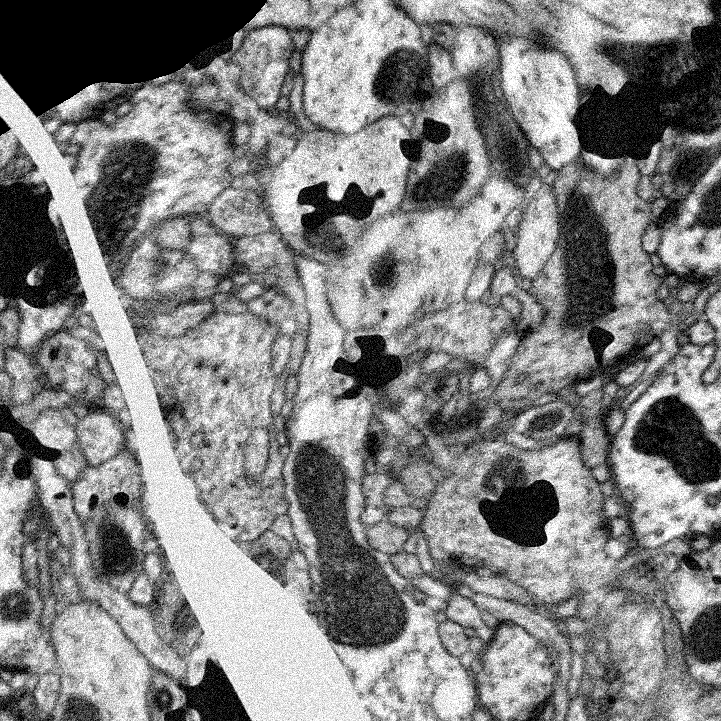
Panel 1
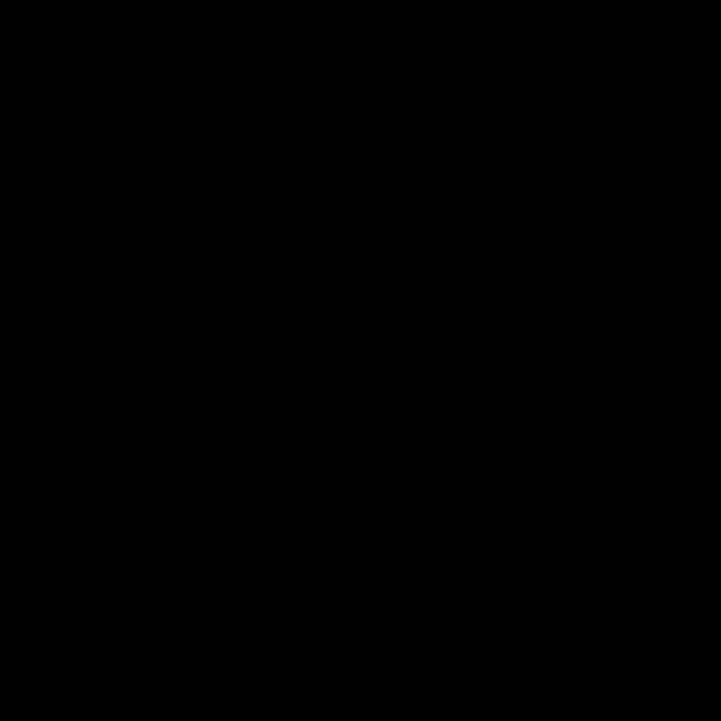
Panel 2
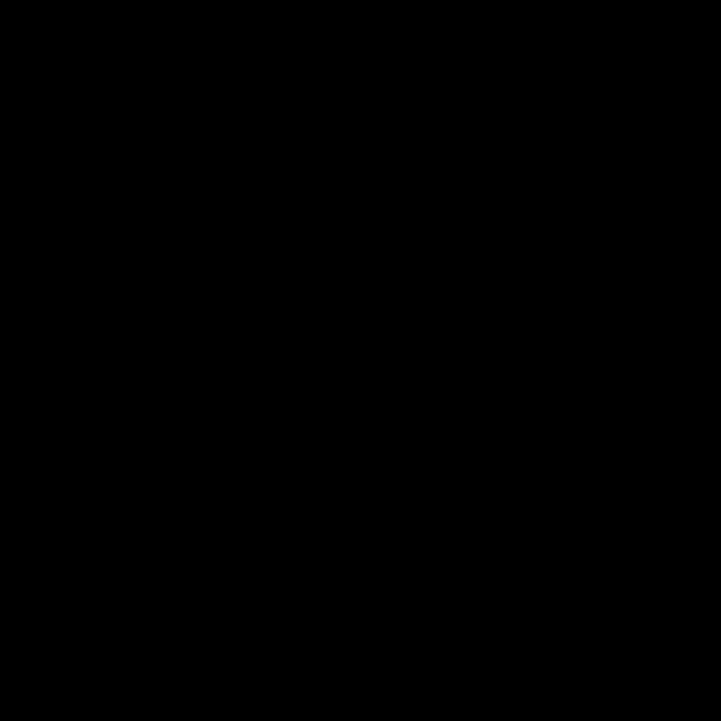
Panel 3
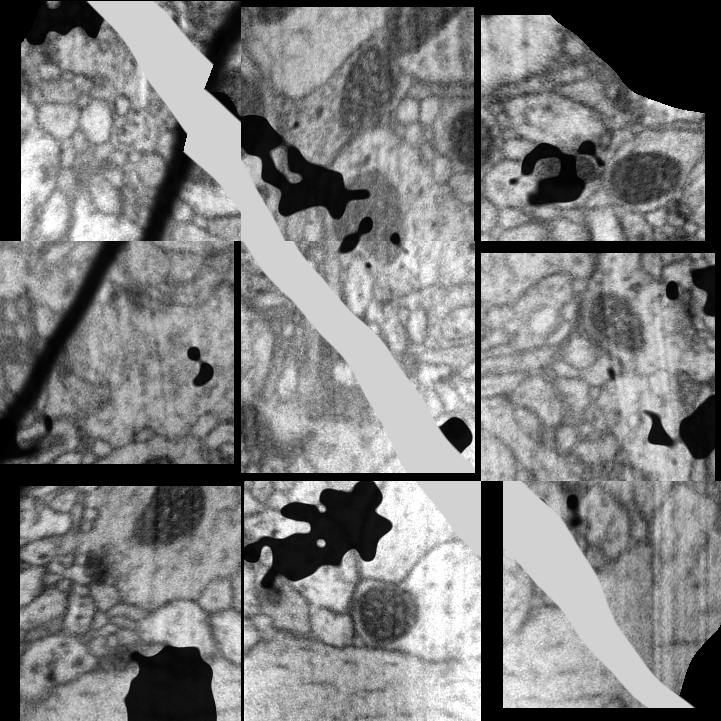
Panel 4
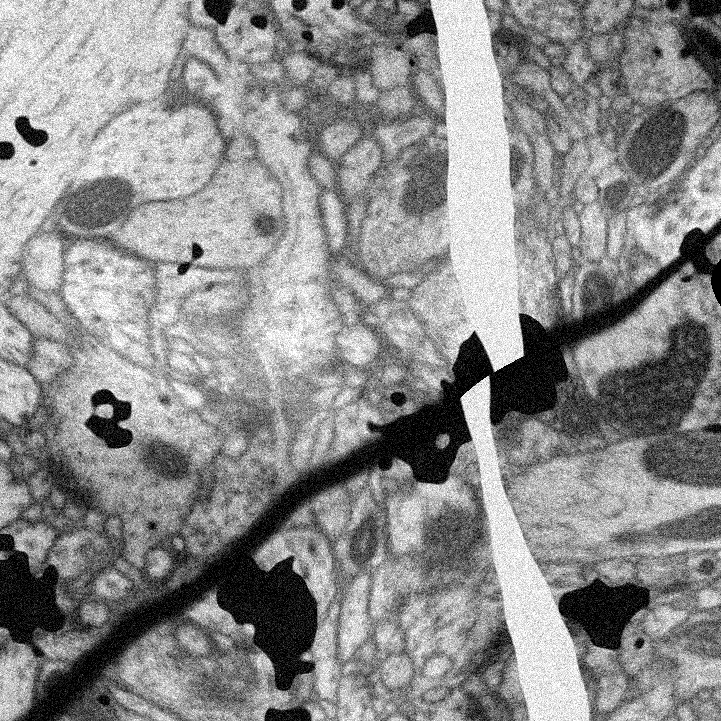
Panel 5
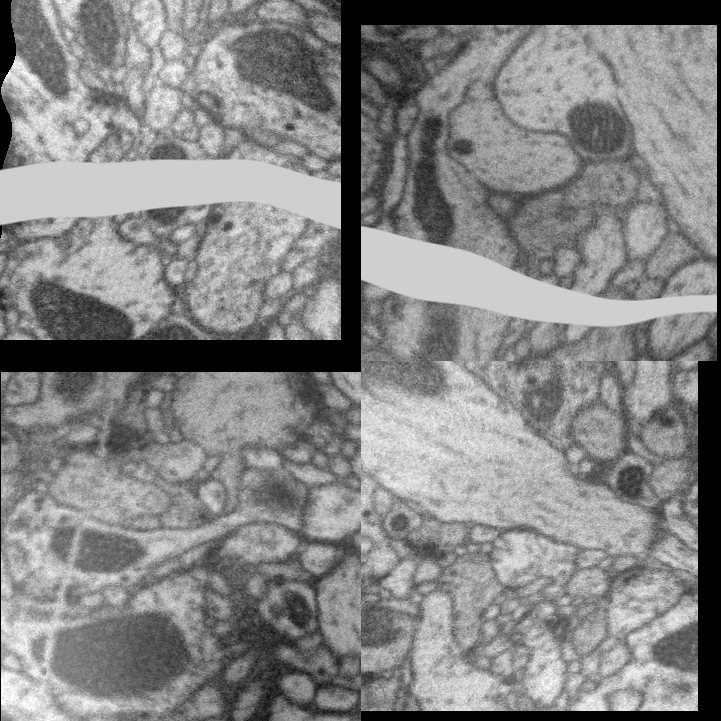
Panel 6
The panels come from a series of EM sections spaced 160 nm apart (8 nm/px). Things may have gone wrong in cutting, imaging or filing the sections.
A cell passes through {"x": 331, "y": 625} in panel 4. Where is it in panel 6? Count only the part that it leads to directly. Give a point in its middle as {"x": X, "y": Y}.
{"x": 645, "y": 226}

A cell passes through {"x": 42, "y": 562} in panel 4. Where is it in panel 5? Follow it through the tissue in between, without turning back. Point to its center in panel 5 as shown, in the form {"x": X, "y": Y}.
{"x": 68, "y": 555}

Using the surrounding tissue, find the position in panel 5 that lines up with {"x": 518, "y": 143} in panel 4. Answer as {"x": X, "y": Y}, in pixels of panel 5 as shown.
{"x": 613, "y": 264}

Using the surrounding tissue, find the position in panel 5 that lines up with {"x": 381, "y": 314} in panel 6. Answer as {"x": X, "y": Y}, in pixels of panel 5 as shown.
{"x": 367, "y": 362}

